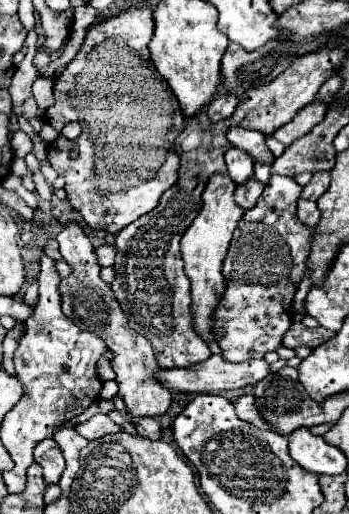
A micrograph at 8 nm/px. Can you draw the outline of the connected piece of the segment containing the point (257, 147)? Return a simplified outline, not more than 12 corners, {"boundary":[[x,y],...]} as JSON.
{"boundary":[[230,129],[228,141],[254,163],[274,163],[262,133]]}

